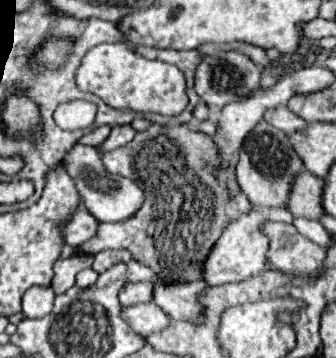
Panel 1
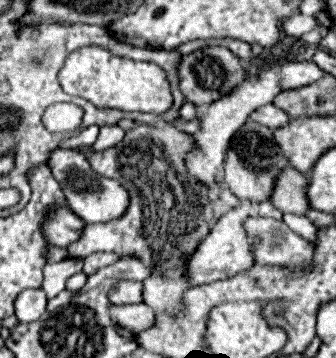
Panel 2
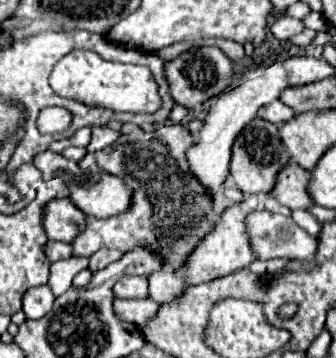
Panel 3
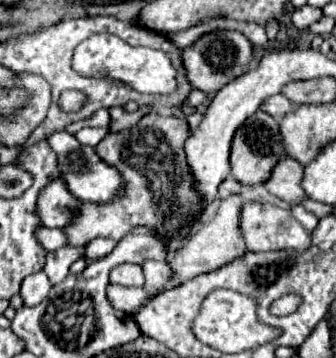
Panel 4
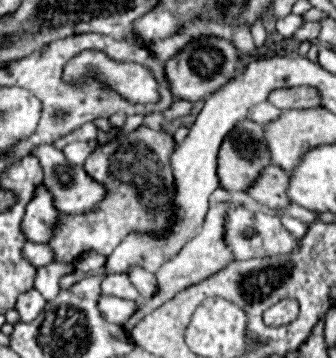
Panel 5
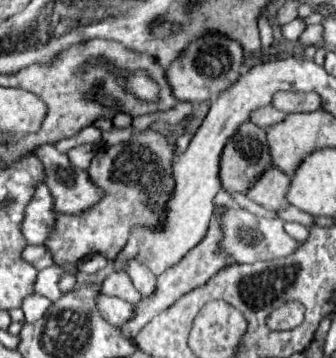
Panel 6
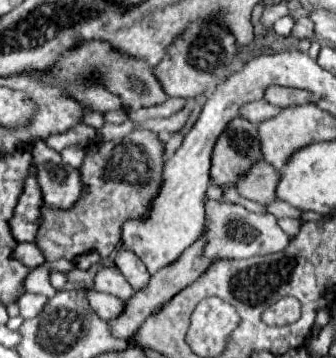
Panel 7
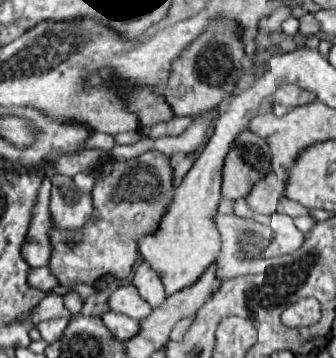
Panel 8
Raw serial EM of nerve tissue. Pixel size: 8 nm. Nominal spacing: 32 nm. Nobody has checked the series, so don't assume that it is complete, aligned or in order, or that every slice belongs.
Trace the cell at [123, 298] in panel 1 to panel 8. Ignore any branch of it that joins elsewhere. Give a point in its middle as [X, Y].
[127, 300]

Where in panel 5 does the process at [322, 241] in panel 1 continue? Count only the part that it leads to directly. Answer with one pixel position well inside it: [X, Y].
[297, 229]

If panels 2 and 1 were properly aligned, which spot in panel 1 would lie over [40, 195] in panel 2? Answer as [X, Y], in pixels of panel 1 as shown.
[50, 191]

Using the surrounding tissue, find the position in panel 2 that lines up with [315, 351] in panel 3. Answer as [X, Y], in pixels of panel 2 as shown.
[307, 354]

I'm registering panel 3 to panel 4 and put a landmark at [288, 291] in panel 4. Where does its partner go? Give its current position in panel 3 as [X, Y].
[290, 296]

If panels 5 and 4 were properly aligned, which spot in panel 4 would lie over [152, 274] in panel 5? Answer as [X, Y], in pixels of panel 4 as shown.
[158, 262]

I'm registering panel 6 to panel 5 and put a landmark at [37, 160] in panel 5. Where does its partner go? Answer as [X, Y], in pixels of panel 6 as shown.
[42, 162]

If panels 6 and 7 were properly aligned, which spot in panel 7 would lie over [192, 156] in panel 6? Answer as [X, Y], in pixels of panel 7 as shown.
[187, 153]

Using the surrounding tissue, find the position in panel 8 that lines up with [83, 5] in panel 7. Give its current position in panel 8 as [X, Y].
[91, 28]

